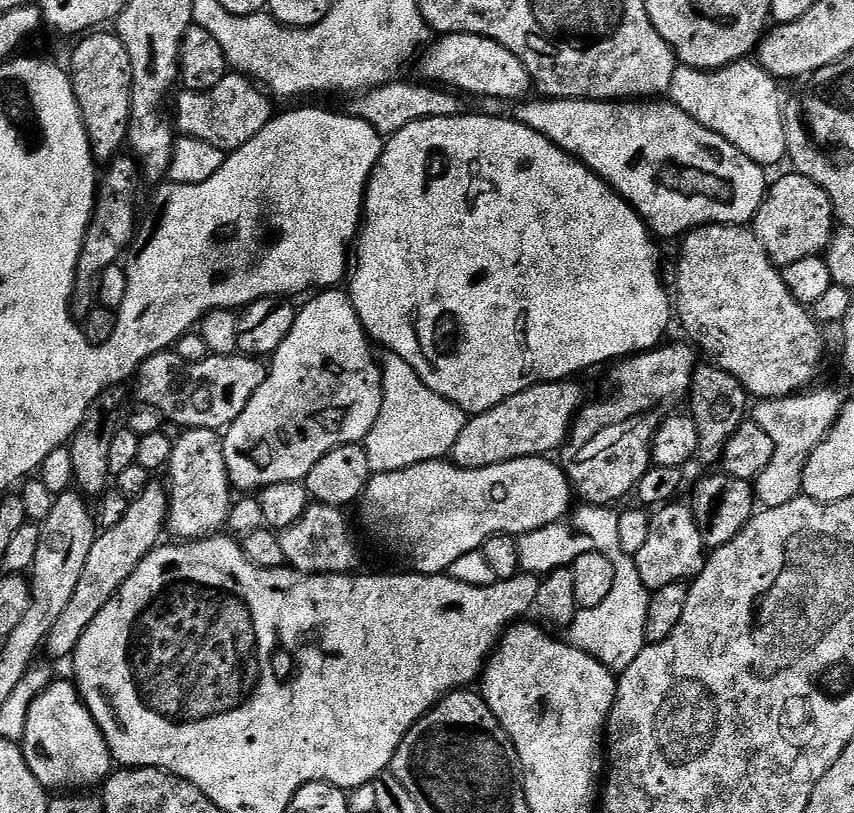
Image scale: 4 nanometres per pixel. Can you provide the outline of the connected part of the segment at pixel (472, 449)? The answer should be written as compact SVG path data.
M567 379L535 384L514 394L514 398L506 398L494 410L475 413L458 434L458 442L454 442L451 463L459 468L485 468L527 456L547 457L563 448L576 413L586 403L583 386L572 383L576 382Z

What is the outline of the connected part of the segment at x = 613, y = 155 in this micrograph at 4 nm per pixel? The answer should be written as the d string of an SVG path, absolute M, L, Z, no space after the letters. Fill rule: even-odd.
M637 98L635 100L557 100L529 99L521 103L515 119L530 130L542 134L586 165L644 218L653 237L665 236L672 240L683 237L694 228L705 224L751 225L758 206L762 206L766 191L765 169L755 164L742 150L730 146L726 138L706 130L690 114L682 111L667 98Z

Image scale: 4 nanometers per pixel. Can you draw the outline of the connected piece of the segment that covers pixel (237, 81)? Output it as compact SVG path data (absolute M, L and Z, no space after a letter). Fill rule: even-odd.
M229 71L222 82L210 90L184 90L181 93L180 97L175 97L176 104L174 100L174 127L177 133L189 140L210 142L210 146L219 148L225 154L236 152L246 142L250 142L250 138L257 136L274 115L273 97L256 81L234 71Z

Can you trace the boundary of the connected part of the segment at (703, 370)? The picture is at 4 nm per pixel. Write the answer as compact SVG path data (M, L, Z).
M711 362L701 363L692 376L690 415L694 426L698 426L699 463L719 465L724 456L724 446L728 439L742 426L750 412L750 397L736 378L726 374Z

